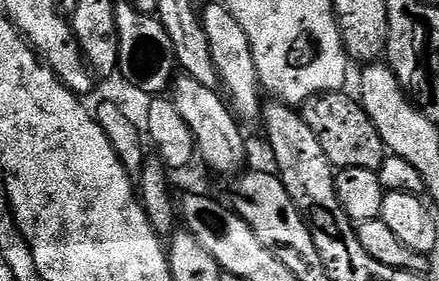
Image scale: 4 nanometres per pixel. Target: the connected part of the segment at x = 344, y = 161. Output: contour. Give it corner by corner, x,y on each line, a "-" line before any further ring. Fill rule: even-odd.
347,91
320,92
305,100
302,115
306,126
314,130
326,158
330,158
332,167
339,170
358,166
362,170
379,170
386,155
386,149
374,122
366,114
355,95
347,96

